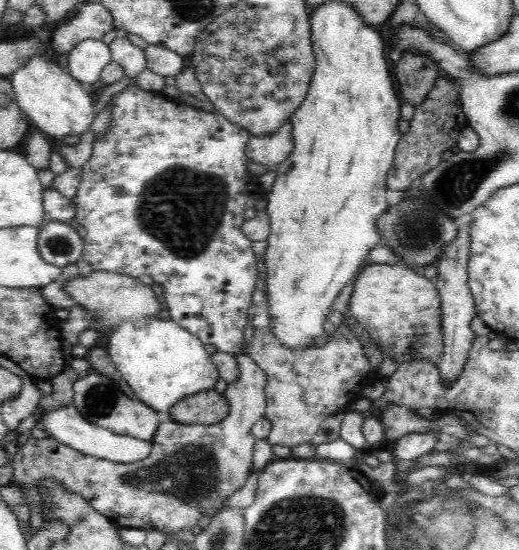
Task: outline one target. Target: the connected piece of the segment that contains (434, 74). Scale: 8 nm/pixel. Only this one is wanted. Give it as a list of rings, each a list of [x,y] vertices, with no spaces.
[[[415,50],[403,52],[402,58],[393,64],[393,68],[399,93],[403,91],[403,103],[409,102],[414,108],[425,100],[435,86],[435,80],[441,76],[438,62]]]

